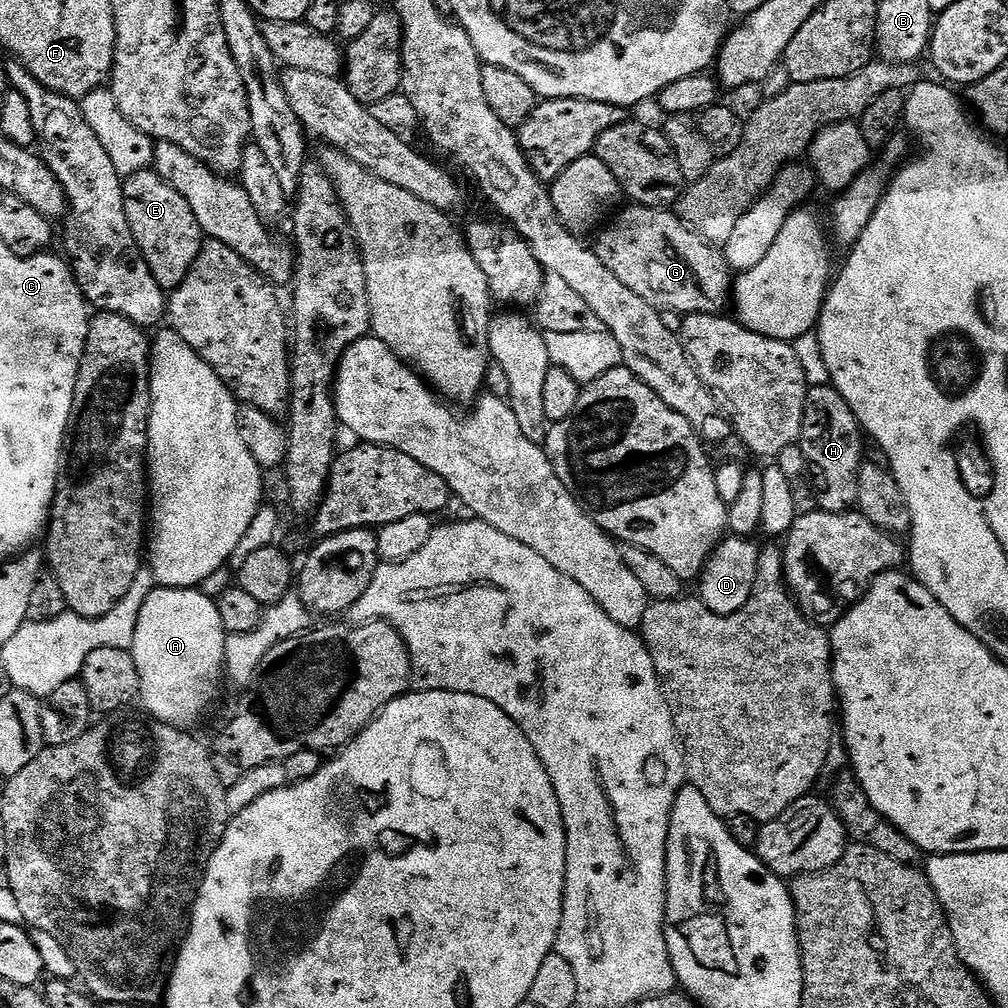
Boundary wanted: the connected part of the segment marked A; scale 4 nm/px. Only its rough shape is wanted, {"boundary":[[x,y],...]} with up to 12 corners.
{"boundary":[[152,589],[131,654],[139,703],[195,729],[226,676],[222,614]]}

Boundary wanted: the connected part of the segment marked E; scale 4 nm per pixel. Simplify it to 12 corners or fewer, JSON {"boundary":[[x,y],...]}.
{"boundary":[[155,170],[123,177],[126,222],[171,294],[206,239]]}

